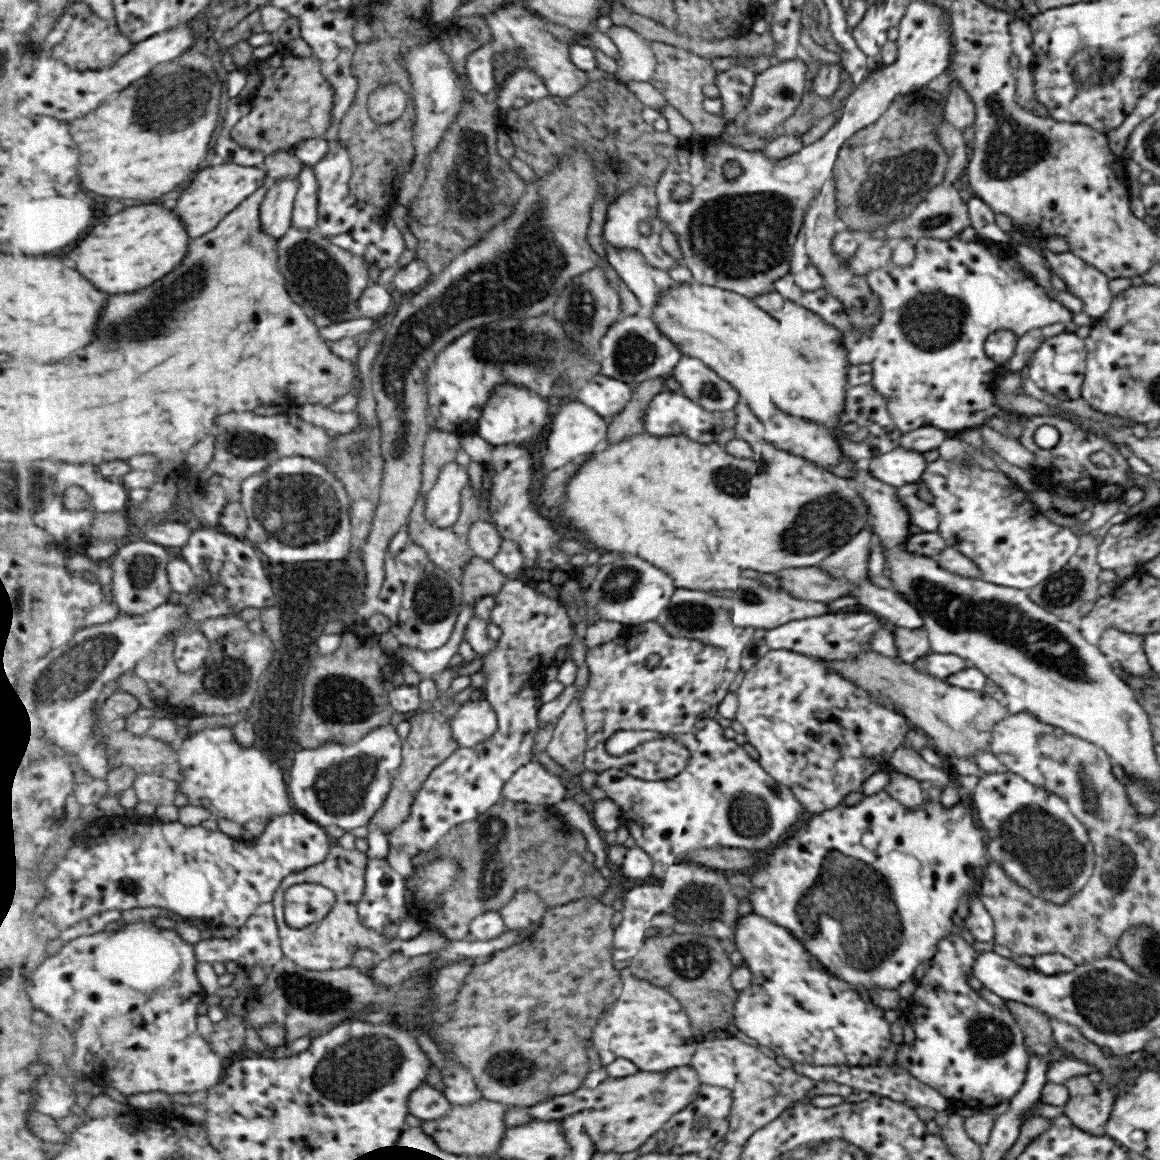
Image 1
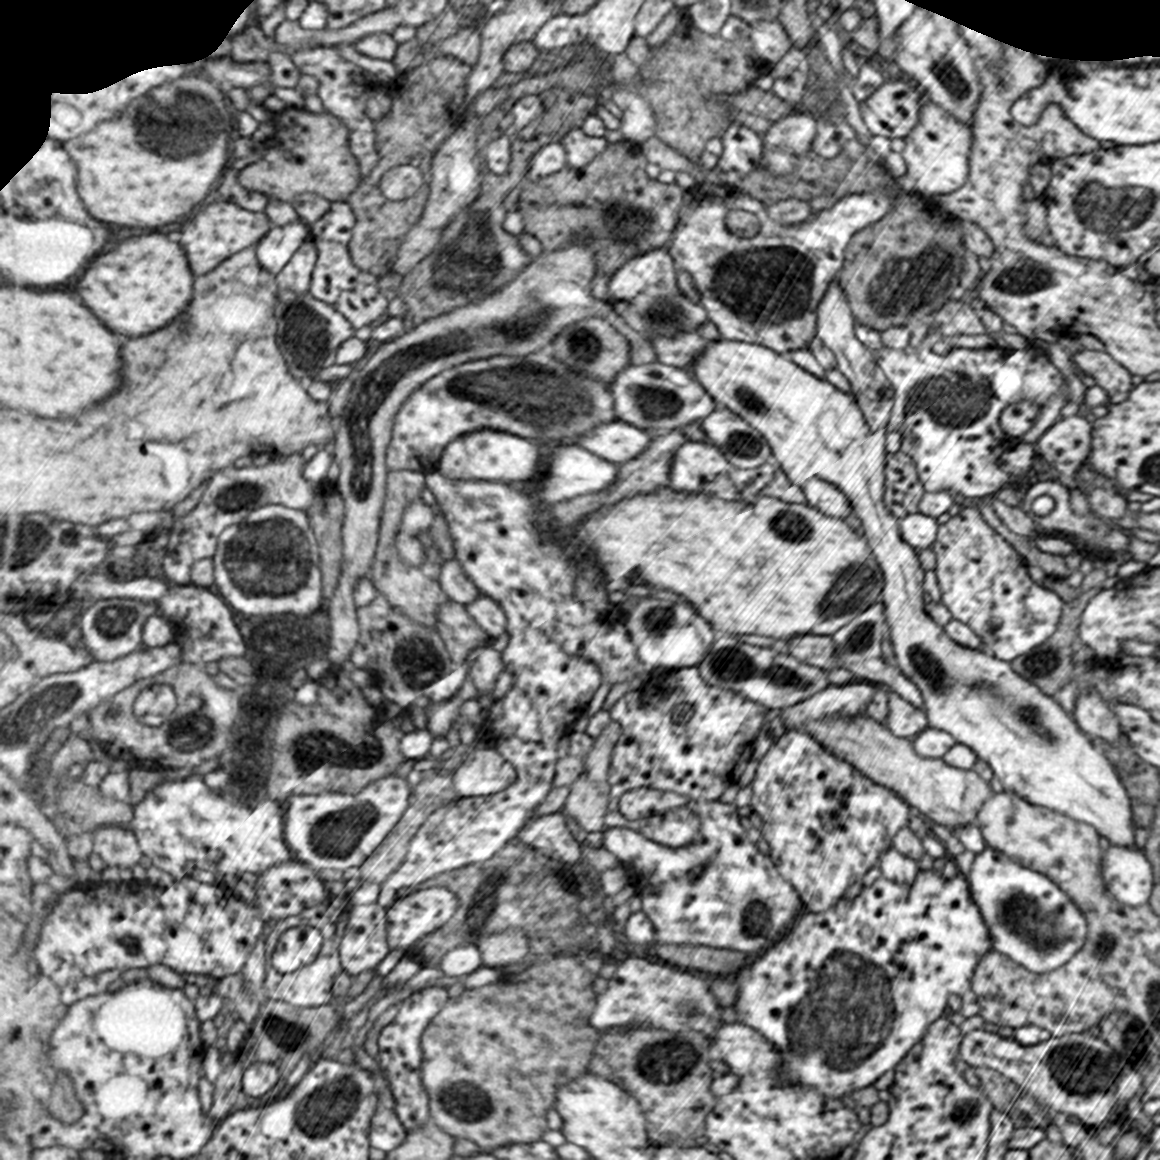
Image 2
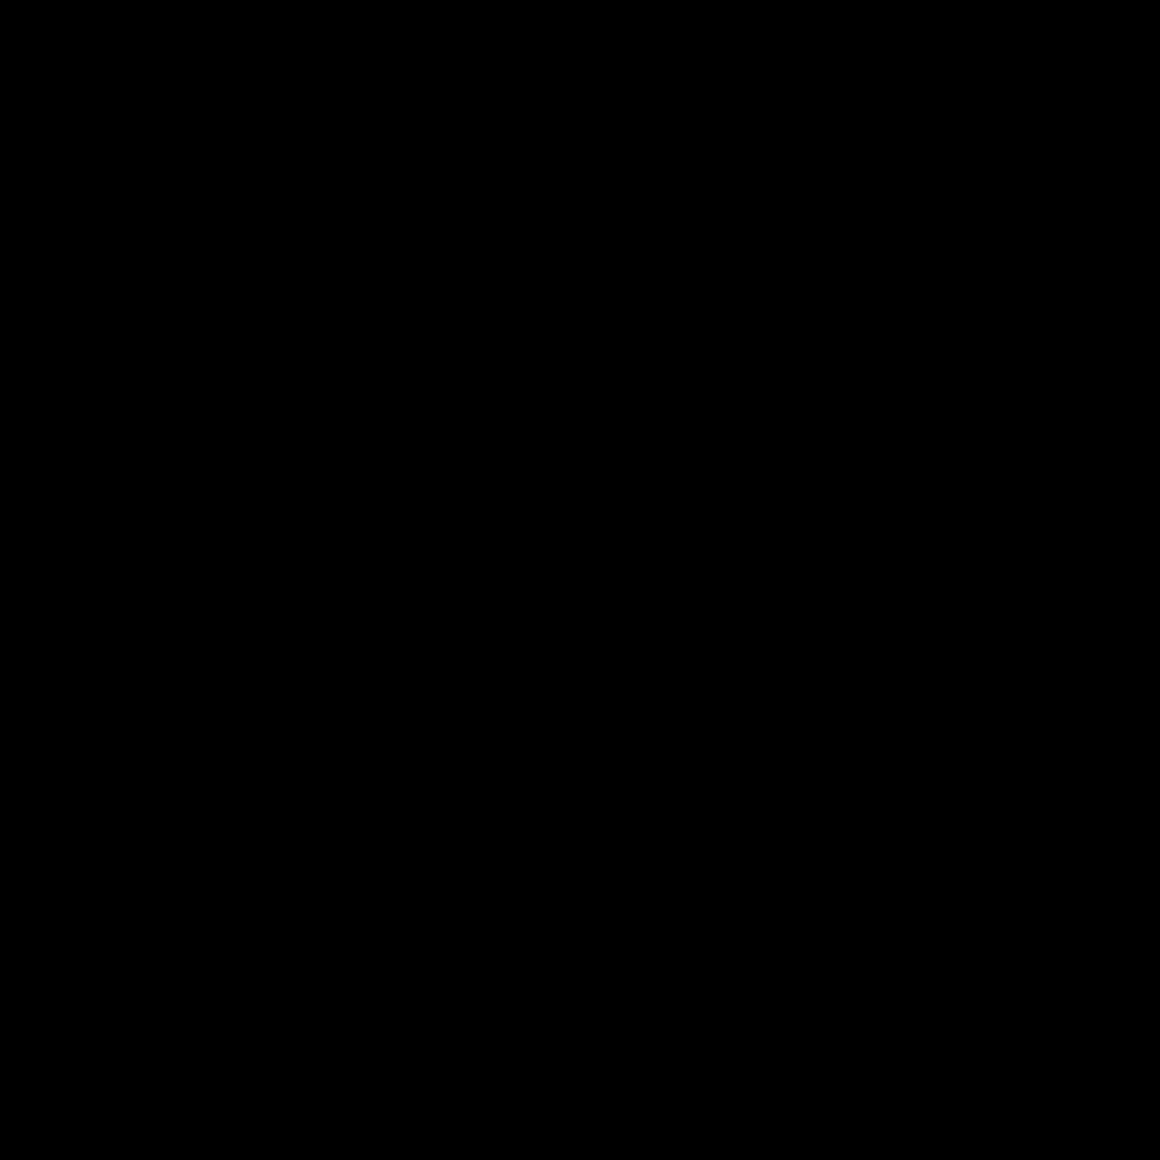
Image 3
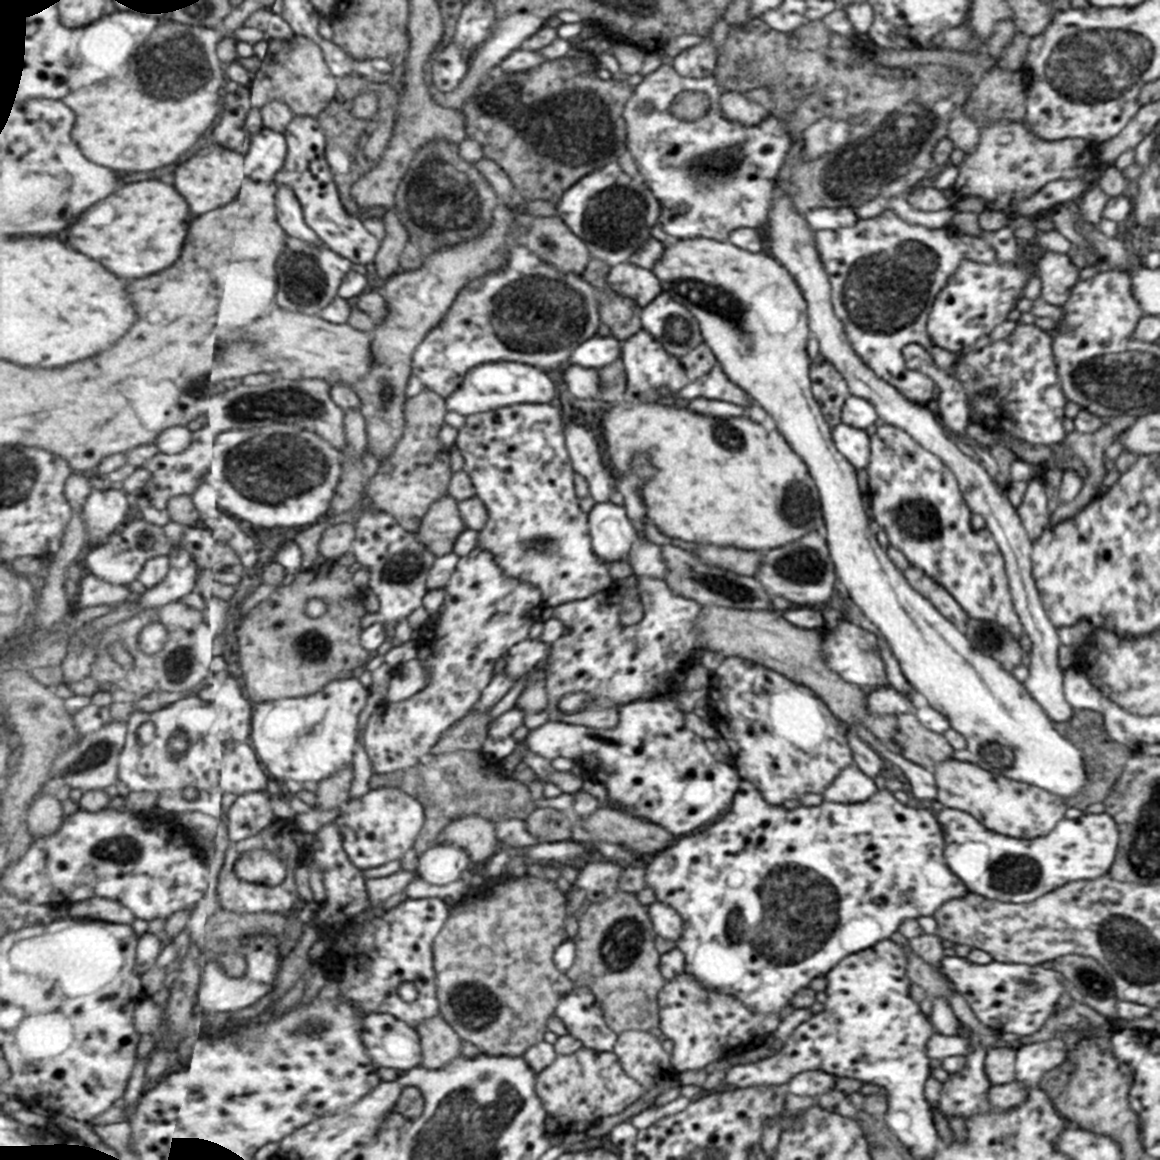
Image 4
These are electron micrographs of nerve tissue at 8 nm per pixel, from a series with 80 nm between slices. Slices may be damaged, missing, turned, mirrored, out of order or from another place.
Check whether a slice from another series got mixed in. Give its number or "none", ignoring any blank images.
none

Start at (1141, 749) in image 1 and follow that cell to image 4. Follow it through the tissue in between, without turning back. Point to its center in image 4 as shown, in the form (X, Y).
(750, 310)

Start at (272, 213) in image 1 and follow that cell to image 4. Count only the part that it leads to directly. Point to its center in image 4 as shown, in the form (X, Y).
(269, 150)

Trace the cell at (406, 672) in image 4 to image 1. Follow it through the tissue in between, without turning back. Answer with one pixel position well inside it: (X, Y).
(473, 723)

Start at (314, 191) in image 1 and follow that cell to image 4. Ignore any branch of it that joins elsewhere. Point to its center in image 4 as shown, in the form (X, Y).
(291, 213)

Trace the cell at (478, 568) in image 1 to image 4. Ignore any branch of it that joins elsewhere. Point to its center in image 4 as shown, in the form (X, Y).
(442, 527)

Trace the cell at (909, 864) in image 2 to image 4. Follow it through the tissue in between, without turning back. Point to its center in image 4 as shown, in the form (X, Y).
(852, 786)

